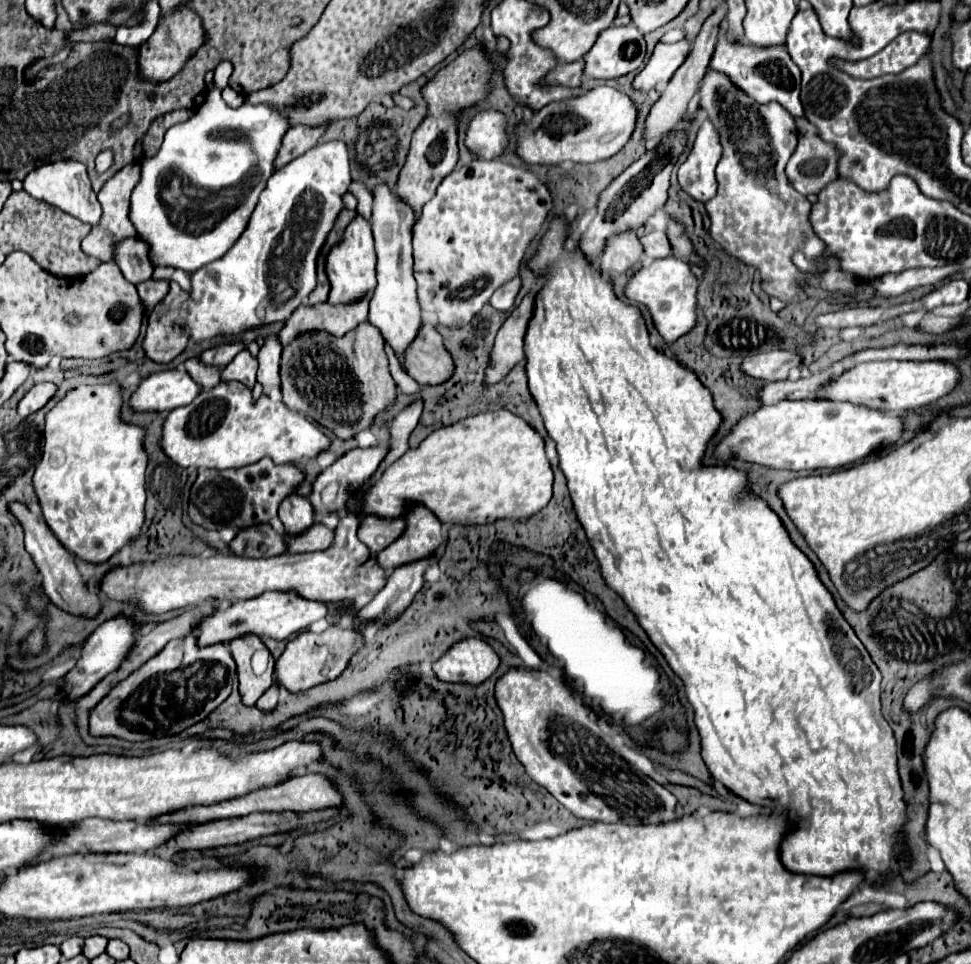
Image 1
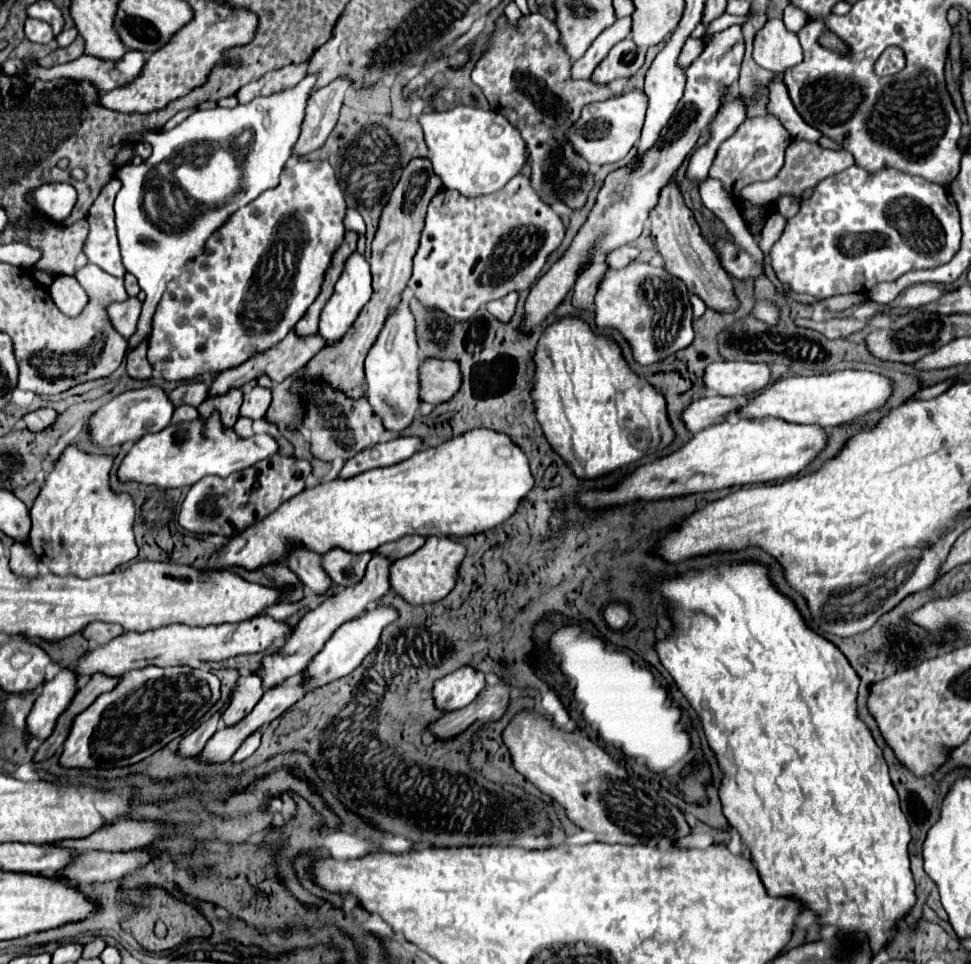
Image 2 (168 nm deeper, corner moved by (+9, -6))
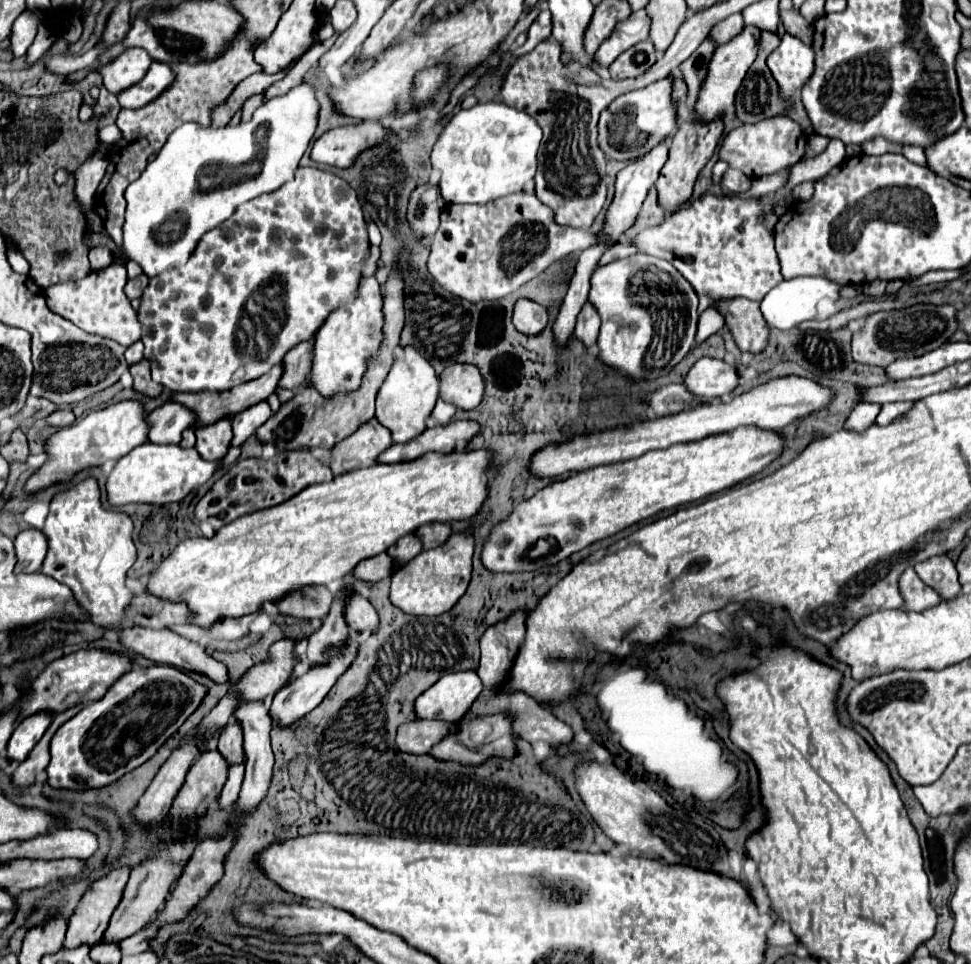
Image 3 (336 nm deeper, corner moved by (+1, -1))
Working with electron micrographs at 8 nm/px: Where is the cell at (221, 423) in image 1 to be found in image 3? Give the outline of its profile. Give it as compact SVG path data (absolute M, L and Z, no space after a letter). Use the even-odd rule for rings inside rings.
M143 443L135 447L127 457L119 459L107 477L107 501L113 507L129 503L149 503L167 505L185 499L197 485L209 481L217 469L217 461L205 461L195 449L183 449L179 445L155 445Z

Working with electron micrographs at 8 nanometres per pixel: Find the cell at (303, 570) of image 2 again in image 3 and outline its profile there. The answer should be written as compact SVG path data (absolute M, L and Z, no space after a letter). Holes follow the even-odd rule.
M355 591L347 599L345 607L347 607L345 617L347 617L347 623L349 623L349 631L353 631L353 633L363 633L363 631L377 633L379 617L377 617L373 605L361 593Z

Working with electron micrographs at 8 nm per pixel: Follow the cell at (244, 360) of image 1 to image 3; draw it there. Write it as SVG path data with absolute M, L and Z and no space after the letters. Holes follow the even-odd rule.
M219 419L215 425L195 431L195 449L205 457L205 461L219 461L227 455L231 441L231 419Z

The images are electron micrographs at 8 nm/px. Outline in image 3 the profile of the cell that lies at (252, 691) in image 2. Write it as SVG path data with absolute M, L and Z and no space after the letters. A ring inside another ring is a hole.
M233 721L231 725L227 725L227 729L223 729L221 737L219 737L219 753L223 753L223 759L227 761L227 767L237 765L237 763L245 763L245 753L243 753L243 731L239 729L239 723Z

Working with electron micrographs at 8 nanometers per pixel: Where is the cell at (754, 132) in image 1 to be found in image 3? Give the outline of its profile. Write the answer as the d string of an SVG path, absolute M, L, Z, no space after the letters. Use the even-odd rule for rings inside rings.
M771 117L763 119L753 125L743 125L739 129L733 129L723 137L721 147L721 159L729 163L731 169L743 171L747 177L761 177L765 173L775 173L787 167L793 167L803 159L807 137L799 123L795 123L791 117Z

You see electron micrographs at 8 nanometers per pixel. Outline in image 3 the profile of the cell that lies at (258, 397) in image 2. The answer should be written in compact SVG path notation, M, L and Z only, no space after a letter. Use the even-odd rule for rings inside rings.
M265 401L231 417L231 427L233 427L231 447L241 447L269 417L271 417L271 409Z

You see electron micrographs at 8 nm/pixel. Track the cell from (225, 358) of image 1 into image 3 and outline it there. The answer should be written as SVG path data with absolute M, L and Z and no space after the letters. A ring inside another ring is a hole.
M173 401L163 403L149 417L151 417L151 433L147 435L147 441L167 443L167 445L179 443L183 429L193 425L195 421L193 411Z

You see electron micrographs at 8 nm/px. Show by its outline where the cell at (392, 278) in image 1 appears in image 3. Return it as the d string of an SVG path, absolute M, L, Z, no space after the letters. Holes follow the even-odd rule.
M405 347L403 359L393 363L385 383L379 389L375 419L391 431L395 443L407 443L427 429L427 417L435 407L437 395L439 387L431 363L415 347Z

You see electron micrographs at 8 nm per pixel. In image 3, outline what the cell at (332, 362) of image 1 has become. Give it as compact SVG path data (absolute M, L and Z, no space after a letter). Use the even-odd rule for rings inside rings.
M377 419L361 425L351 437L333 447L333 475L343 475L361 467L371 467L377 463L379 453L393 445L389 429L385 429Z

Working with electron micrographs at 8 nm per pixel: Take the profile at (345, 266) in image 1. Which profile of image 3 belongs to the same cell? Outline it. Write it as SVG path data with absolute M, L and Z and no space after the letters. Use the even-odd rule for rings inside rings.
M363 277L361 287L359 287L359 295L351 303L343 303L337 311L333 311L331 317L325 321L325 325L315 335L311 371L307 375L309 385L313 385L313 389L317 389L319 395L323 395L327 399L337 397L341 393L345 393L345 395L353 393L361 385L361 377L367 371L369 361L377 355L381 343L383 343L383 297L381 297L381 289L379 289L379 283L375 277Z

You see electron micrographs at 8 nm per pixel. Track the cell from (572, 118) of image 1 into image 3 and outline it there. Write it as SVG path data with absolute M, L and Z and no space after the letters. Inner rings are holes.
M665 77L643 89L617 97L599 119L599 147L617 161L639 159L677 131L677 107L673 103L673 81Z

